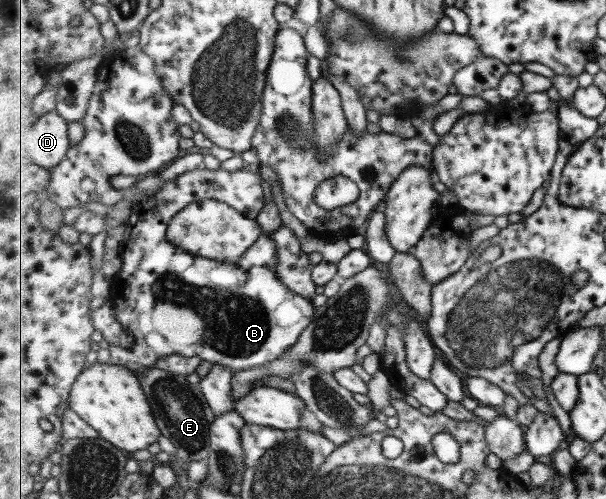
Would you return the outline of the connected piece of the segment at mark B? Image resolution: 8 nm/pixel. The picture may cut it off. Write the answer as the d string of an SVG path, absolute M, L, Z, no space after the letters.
M203 167L165 182L152 197L141 199L138 215L134 215L128 223L130 233L121 243L122 270L112 277L109 300L115 307L118 321L126 333L134 336L135 341L128 349L110 345L109 364L122 365L136 373L142 367L155 369L161 357L176 354L198 356L212 364L226 365L232 373L238 373L280 360L301 339L302 332L313 323L316 307L311 299L294 293L280 281L276 273L278 258L275 242L266 233L262 233L262 237L236 264L195 255L172 245L167 238L170 222L190 204L202 200L223 201L256 220L265 206L264 199L262 178L256 173L243 169L233 173L226 169L210 171Z

